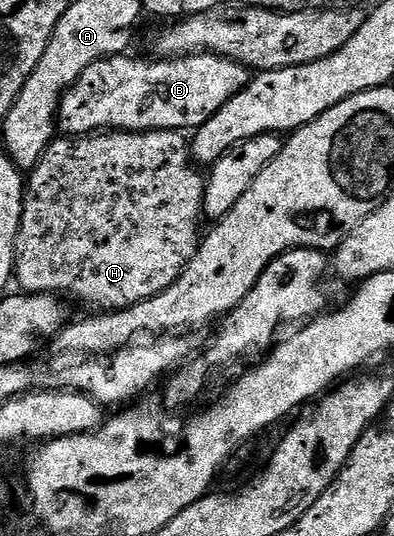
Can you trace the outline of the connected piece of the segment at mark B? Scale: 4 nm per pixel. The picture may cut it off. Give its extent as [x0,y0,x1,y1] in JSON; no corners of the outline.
[57,53,251,135]

